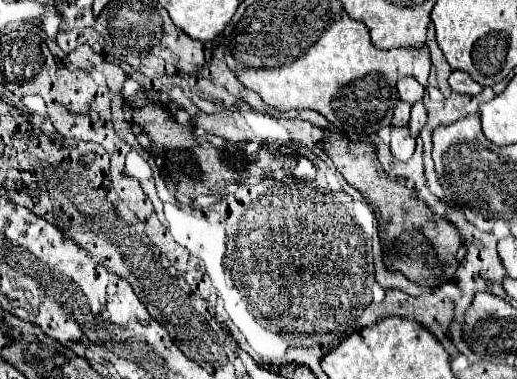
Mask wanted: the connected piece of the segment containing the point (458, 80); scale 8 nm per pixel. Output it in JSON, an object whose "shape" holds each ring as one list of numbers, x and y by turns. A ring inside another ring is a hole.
{"shape":[[453,71,449,75,449,85,453,91,457,93,467,93,467,95,477,95,483,91,483,87,479,83,475,83,467,73,463,71]]}

